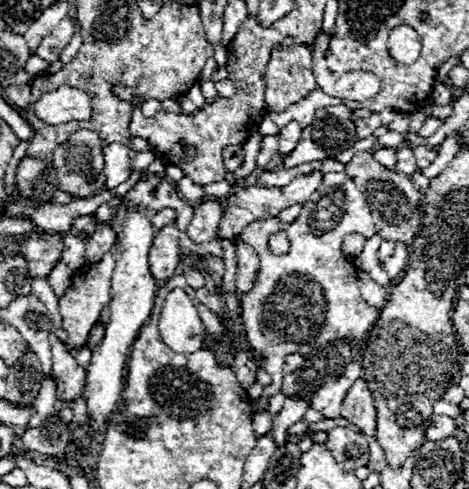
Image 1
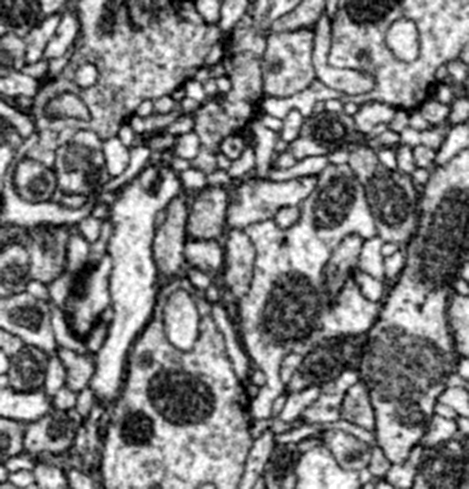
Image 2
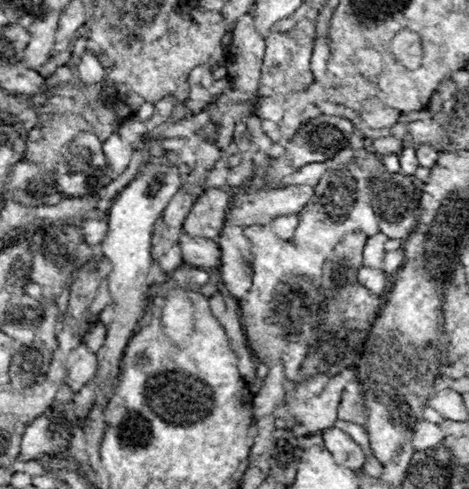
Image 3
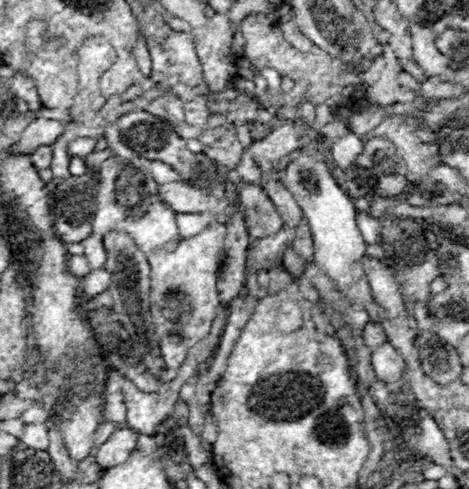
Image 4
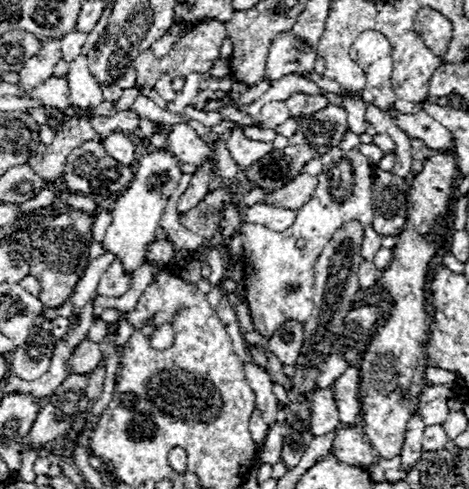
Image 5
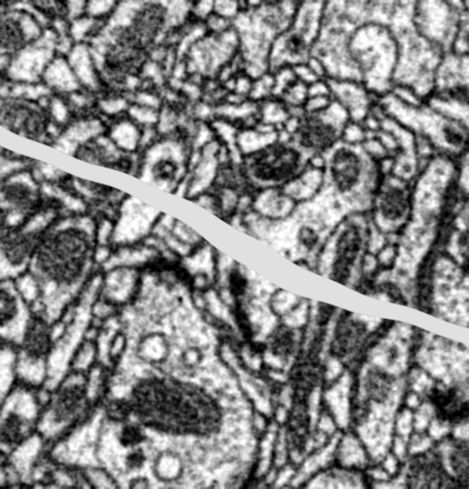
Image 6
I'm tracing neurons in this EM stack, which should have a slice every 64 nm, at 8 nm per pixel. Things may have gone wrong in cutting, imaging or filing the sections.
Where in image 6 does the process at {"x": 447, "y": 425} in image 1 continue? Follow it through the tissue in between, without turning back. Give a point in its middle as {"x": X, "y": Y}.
{"x": 420, "y": 444}

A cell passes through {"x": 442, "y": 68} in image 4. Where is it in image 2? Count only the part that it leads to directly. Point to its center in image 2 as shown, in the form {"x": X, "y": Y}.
{"x": 39, "y": 37}

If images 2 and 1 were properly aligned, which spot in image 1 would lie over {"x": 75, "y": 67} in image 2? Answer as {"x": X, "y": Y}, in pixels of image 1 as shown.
{"x": 78, "y": 64}

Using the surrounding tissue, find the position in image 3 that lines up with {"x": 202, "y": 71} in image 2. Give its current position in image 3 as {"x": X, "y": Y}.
{"x": 205, "y": 72}

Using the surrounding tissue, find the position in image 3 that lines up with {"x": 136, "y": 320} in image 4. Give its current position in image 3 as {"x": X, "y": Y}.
{"x": 330, "y": 318}

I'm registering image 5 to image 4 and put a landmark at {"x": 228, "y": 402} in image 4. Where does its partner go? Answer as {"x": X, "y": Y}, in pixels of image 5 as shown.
{"x": 239, "y": 401}

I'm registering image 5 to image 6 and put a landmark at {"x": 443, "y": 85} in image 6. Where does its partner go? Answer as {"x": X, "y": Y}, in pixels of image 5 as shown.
{"x": 439, "y": 91}

